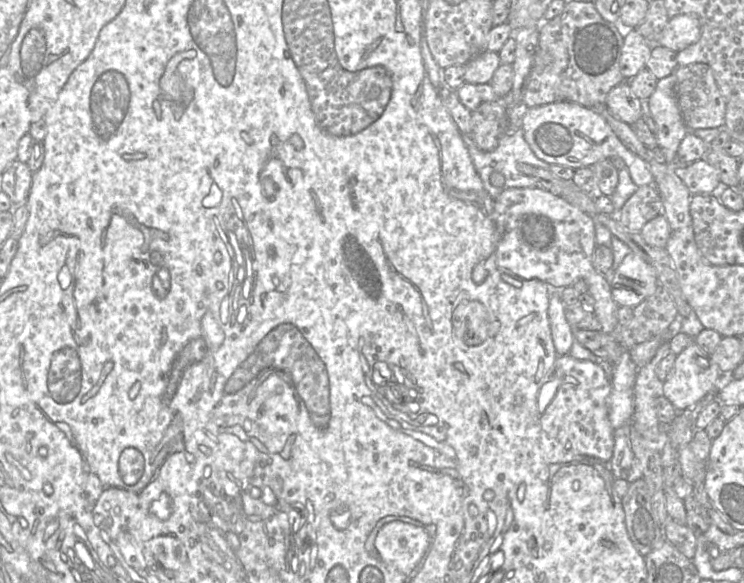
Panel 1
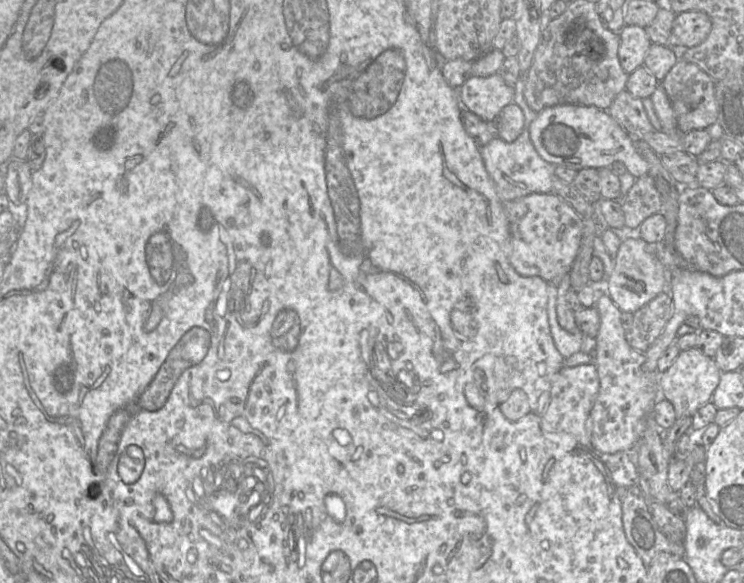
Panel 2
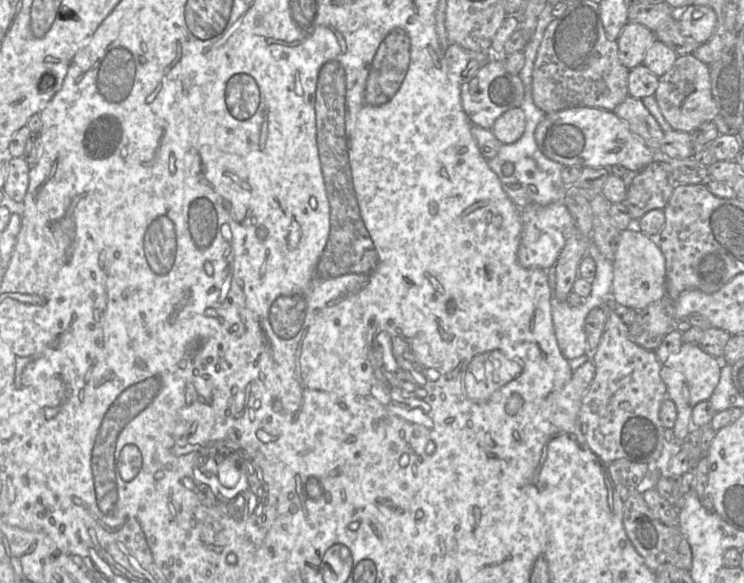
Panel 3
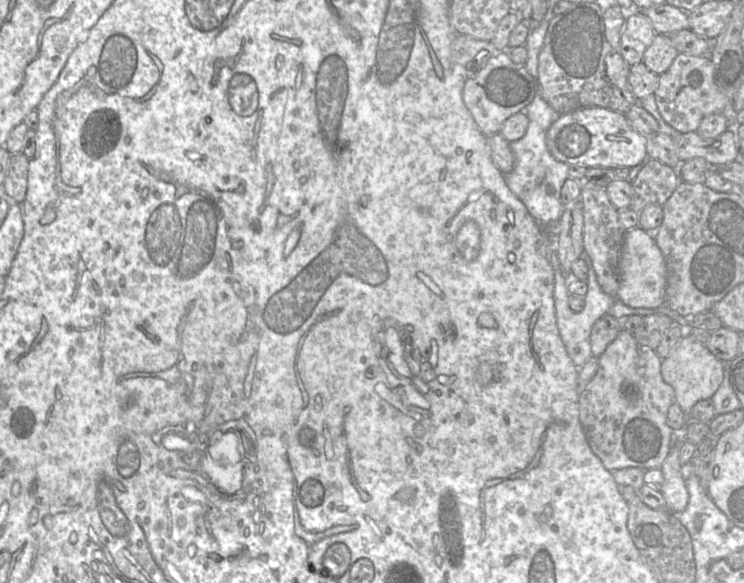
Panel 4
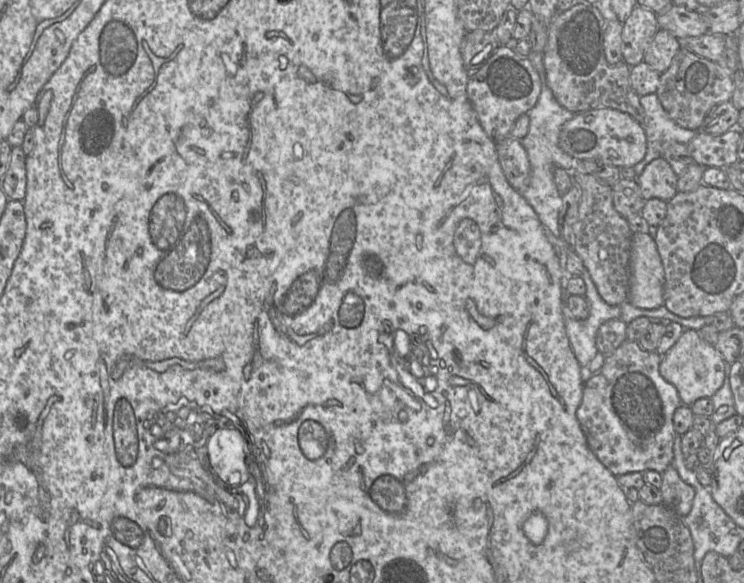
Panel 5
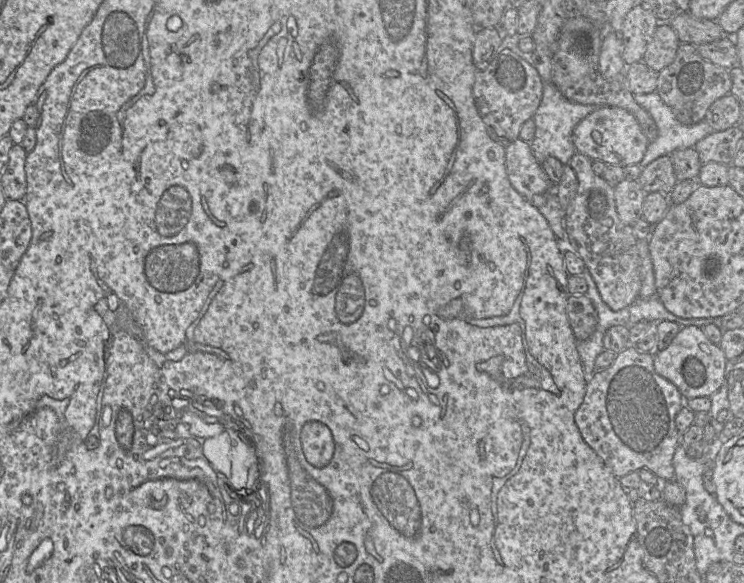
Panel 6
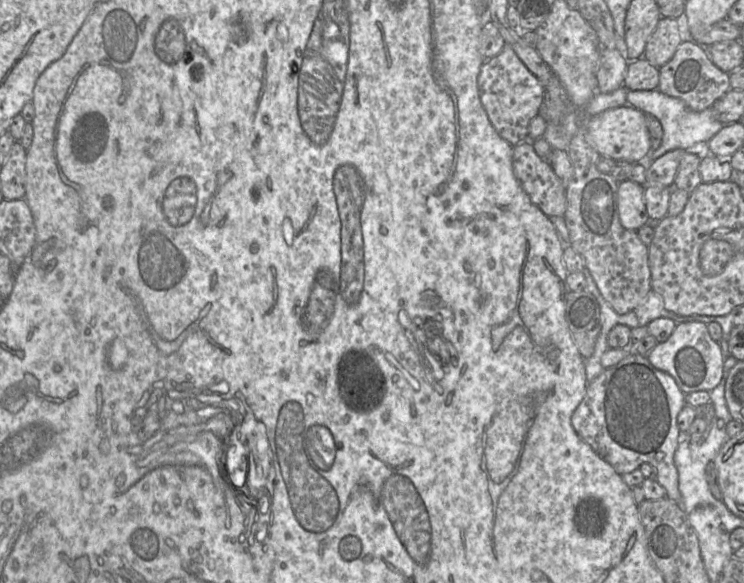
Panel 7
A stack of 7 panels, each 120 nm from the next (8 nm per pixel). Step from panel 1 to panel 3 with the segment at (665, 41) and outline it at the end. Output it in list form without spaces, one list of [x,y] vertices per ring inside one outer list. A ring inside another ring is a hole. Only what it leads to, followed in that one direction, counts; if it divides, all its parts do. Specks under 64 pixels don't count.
[[[688,5],[677,13],[677,21],[684,36],[703,44],[714,33],[717,17],[709,6]]]

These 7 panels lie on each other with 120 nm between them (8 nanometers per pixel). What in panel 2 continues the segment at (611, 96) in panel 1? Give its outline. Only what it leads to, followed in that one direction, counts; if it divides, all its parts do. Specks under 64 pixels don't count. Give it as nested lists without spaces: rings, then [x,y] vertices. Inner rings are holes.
[[[623,90],[606,111],[634,140],[643,140],[646,134],[655,131],[642,99],[632,96],[627,90]]]

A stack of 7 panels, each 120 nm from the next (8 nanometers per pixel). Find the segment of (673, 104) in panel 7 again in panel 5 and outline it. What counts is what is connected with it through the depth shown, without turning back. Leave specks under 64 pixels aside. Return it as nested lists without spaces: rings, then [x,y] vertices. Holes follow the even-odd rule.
[[[657,95],[640,96],[640,104],[644,111],[643,129],[646,135],[646,155],[633,168],[637,177],[652,160],[661,157],[661,146],[665,142],[687,144],[697,131],[685,129],[677,125],[661,105]]]

